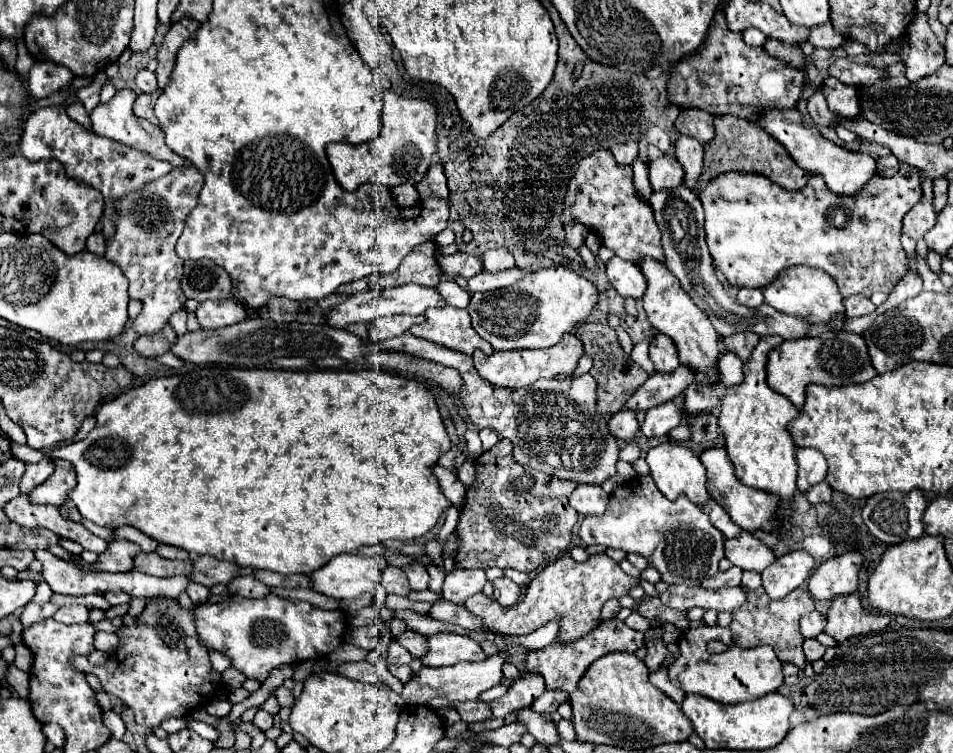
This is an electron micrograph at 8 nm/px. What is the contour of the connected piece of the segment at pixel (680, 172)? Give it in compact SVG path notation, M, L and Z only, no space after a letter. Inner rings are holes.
M662 154L650 160L650 184L654 190L676 188L684 182L684 168L672 154Z

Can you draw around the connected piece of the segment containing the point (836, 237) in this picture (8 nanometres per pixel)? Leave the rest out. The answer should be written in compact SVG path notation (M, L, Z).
M728 172L718 174L706 188L700 190L700 200L706 212L706 242L714 258L714 266L738 288L762 288L776 274L790 266L810 266L828 272L844 298L852 294L872 296L874 292L890 294L898 280L906 274L906 254L900 244L902 220L906 212L922 198L918 176L872 176L856 194L832 194L824 186L824 178L810 174L808 184L798 192L788 192L764 178L762 174Z

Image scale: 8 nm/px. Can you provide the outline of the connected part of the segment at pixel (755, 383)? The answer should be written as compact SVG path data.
M762 336L758 346L754 348L750 360L744 364L744 382L740 386L726 388L726 396L720 402L720 418L718 428L722 430L726 438L726 452L728 458L734 464L736 478L744 482L746 486L772 492L780 498L776 516L788 518L792 512L792 498L796 494L796 476L798 476L798 464L796 464L796 444L792 436L788 434L788 422L798 416L796 406L788 402L782 394L776 394L766 384L766 360L768 352L782 344L782 336Z

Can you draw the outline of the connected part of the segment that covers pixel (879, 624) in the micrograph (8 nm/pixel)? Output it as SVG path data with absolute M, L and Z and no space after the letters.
M846 594L846 596L836 596L832 600L826 620L828 622L824 632L836 638L838 642L844 642L852 636L884 630L890 622L890 616L866 612L856 594Z

